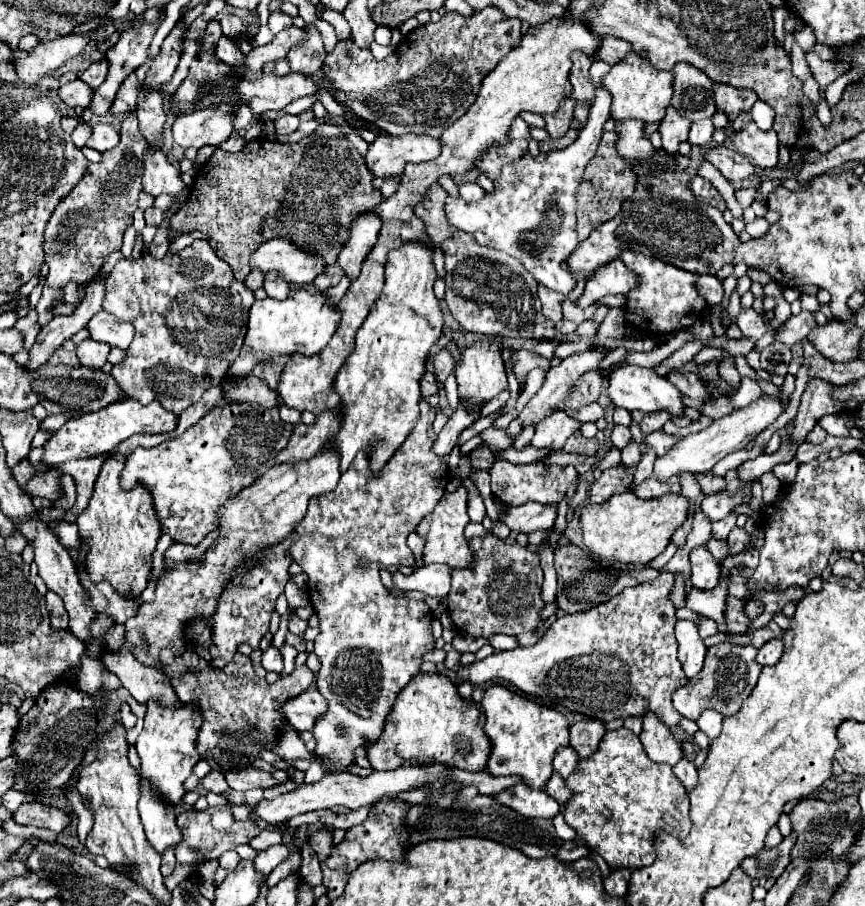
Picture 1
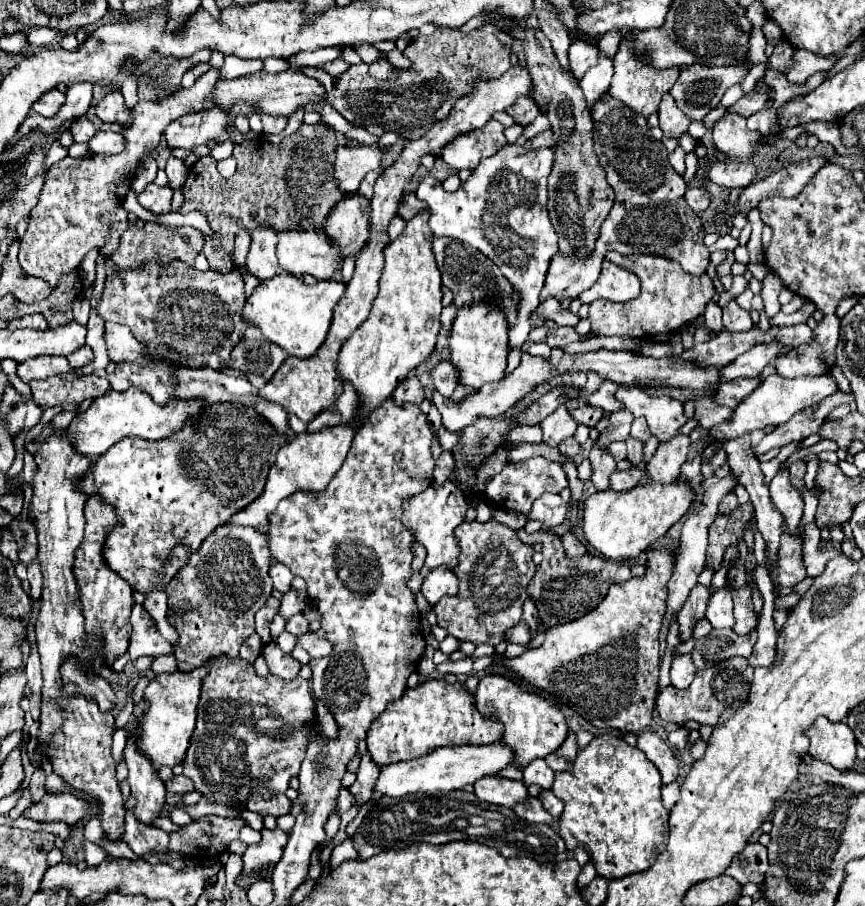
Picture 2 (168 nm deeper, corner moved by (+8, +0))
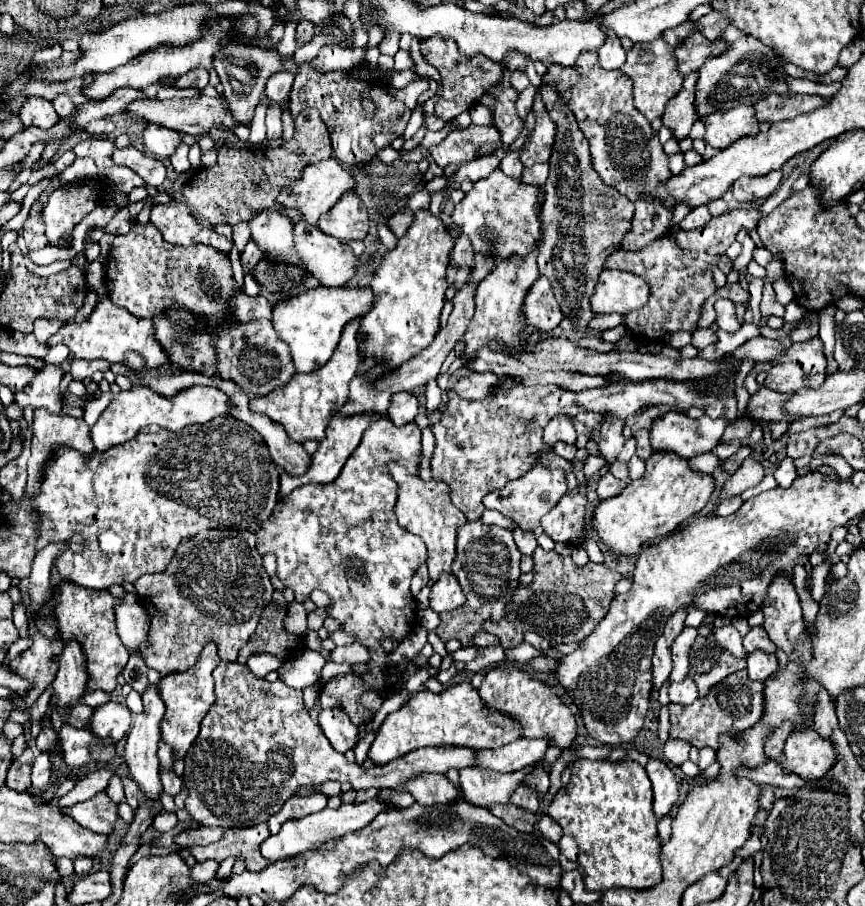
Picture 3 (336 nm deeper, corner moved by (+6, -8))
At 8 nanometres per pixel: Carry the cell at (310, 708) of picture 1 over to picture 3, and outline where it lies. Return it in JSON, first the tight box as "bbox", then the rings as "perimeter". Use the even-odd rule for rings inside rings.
{"bbox":[319,709,359,753],"perimeter":[[[323,709],[319,713],[319,727],[339,753],[353,749],[357,743],[359,727],[341,709]]]}

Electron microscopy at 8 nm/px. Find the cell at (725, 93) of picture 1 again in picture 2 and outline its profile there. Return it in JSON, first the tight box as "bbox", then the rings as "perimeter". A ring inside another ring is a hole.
{"bbox":[727,91,767,117],"perimeter":[[[749,91],[735,105],[731,105],[727,109],[727,113],[737,113],[737,115],[743,115],[743,117],[751,117],[753,113],[757,113],[761,109],[767,109],[767,95],[757,93],[757,91]]]}

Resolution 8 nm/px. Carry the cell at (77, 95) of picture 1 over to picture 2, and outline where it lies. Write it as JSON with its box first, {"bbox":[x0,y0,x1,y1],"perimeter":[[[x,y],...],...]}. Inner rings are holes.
{"bbox":[33,89,65,117],"perimeter":[[[51,89],[51,91],[47,91],[37,103],[39,103],[39,109],[35,109],[35,105],[33,105],[33,111],[35,111],[35,113],[39,113],[39,115],[43,115],[43,117],[53,117],[53,115],[57,115],[59,109],[63,107],[63,103],[65,103],[65,93],[61,93],[59,89]]]}

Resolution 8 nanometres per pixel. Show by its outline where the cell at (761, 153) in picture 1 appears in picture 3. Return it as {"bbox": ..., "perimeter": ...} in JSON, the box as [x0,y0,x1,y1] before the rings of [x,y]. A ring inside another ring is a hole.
{"bbox":[699,105,759,149],"perimeter":[[[739,105],[729,111],[717,111],[699,117],[699,121],[705,125],[705,143],[715,149],[725,149],[741,137],[759,133],[755,109],[749,105]]]}

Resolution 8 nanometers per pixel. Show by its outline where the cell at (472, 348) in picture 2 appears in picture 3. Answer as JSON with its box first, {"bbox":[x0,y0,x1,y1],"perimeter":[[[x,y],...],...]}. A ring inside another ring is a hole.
{"bbox":[463,247,539,361],"perimeter":[[[537,247],[525,255],[511,255],[509,259],[503,259],[501,263],[497,263],[495,271],[489,273],[477,287],[477,295],[475,295],[475,315],[465,331],[465,353],[463,353],[463,361],[471,361],[475,357],[475,351],[479,347],[485,347],[485,343],[489,343],[489,339],[501,339],[501,343],[509,343],[509,347],[521,347],[523,343],[519,341],[519,331],[525,329],[525,325],[521,323],[519,315],[521,315],[521,299],[525,299],[525,291],[529,291],[529,287],[539,279],[539,271],[537,271]]]}

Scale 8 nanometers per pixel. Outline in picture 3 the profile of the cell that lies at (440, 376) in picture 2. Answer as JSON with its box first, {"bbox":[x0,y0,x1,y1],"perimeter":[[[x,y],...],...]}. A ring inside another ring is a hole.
{"bbox":[455,373,501,401],"perimeter":[[[471,373],[469,377],[463,377],[459,381],[455,381],[455,391],[457,395],[461,395],[463,399],[469,399],[469,401],[481,401],[489,395],[491,389],[499,387],[501,381],[495,373]]]}

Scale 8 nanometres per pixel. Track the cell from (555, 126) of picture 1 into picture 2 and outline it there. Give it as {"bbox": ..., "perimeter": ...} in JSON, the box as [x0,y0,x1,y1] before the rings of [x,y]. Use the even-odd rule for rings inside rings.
{"bbox":[509,97,541,127],"perimeter":[[[527,97],[527,99],[519,99],[519,103],[515,103],[515,107],[511,107],[509,113],[513,115],[515,123],[521,123],[521,125],[527,127],[529,123],[533,123],[533,119],[535,119],[541,111],[539,111],[537,103],[535,103],[531,97]]]}

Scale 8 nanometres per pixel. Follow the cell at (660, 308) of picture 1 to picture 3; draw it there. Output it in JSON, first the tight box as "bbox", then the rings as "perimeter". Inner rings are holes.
{"bbox":[605,207,759,341],"perimeter":[[[757,207],[735,209],[735,211],[723,213],[721,217],[713,217],[701,231],[685,233],[681,229],[675,229],[673,233],[657,239],[655,243],[639,251],[619,249],[613,255],[609,255],[605,263],[607,269],[637,273],[651,287],[649,303],[641,307],[639,311],[625,315],[623,323],[643,341],[659,341],[659,337],[665,337],[675,331],[697,329],[697,319],[701,315],[703,301],[717,291],[711,267],[719,263],[721,255],[724,255],[727,247],[735,241],[735,235],[741,229],[747,229],[747,231],[755,229],[757,221],[759,221]]]}

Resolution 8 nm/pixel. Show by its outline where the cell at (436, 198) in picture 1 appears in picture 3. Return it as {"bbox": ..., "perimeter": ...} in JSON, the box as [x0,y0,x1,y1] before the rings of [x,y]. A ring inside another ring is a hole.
{"bbox":[387,209,413,239],"perimeter":[[[405,209],[405,211],[395,211],[395,213],[389,217],[387,225],[389,225],[389,229],[395,233],[395,237],[401,239],[401,237],[405,235],[405,231],[409,229],[411,221],[413,221],[413,215],[411,215],[411,211]]]}

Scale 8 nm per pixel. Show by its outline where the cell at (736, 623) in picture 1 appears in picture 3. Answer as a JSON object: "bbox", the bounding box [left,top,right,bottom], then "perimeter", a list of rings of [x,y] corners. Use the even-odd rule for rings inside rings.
{"bbox":[743,627,777,653],"perimeter":[[[753,627],[745,637],[743,637],[743,645],[745,645],[745,651],[747,653],[753,653],[753,651],[763,651],[763,653],[777,653],[777,647],[775,643],[769,639],[767,631],[763,627]]]}

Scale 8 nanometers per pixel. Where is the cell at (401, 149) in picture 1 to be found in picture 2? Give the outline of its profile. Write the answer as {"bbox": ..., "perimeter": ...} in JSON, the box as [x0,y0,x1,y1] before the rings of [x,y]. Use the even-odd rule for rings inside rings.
{"bbox":[335,145,385,193],"perimeter":[[[339,145],[337,147],[337,161],[335,161],[335,183],[349,193],[355,193],[361,179],[381,167],[385,151],[377,145]]]}

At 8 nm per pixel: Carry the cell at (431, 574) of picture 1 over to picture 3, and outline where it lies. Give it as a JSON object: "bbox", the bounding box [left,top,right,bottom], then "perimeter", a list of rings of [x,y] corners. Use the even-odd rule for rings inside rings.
{"bbox":[431,573,467,613],"perimeter":[[[451,573],[441,575],[431,587],[431,609],[437,613],[459,609],[465,601],[467,599],[461,591],[461,585]]]}

